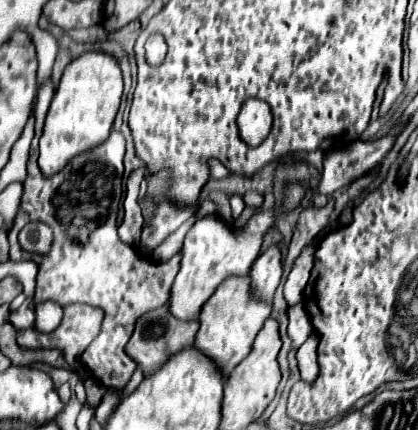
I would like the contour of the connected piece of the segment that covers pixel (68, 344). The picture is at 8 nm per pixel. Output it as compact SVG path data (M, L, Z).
M70 304L64 308L64 318L60 322L60 326L50 332L50 334L40 334L38 330L30 328L30 330L18 330L16 334L16 342L20 348L28 348L28 350L36 350L36 348L58 348L66 362L70 366L74 366L76 370L80 370L80 354L88 348L88 344L98 336L100 332L100 324L102 324L102 318L104 314L100 312L100 308L92 308L92 306L86 306L86 304Z

